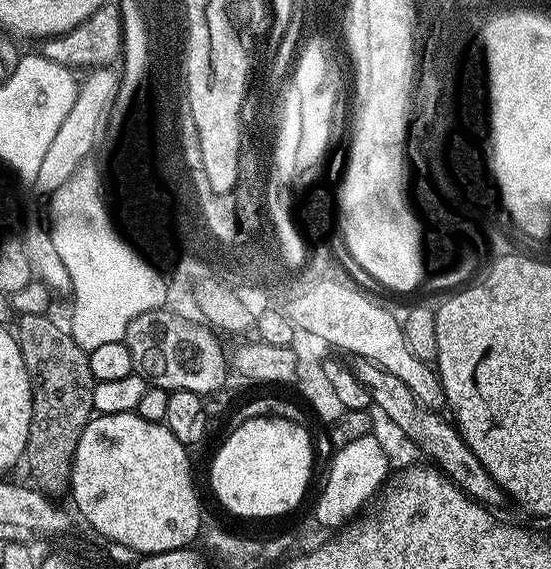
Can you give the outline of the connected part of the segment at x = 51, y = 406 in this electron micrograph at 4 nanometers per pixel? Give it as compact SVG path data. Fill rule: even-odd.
M50 314L22 315L18 316L19 331L17 338L21 357L27 366L27 372L31 378L31 400L33 401L33 417L29 425L29 437L27 438L27 450L25 452L25 463L31 466L31 471L35 474L38 490L51 497L59 497L63 491L69 487L69 472L71 460L75 457L77 441L81 437L83 430L93 418L95 378L87 364L87 352L71 336L70 330L66 326L58 327Z

